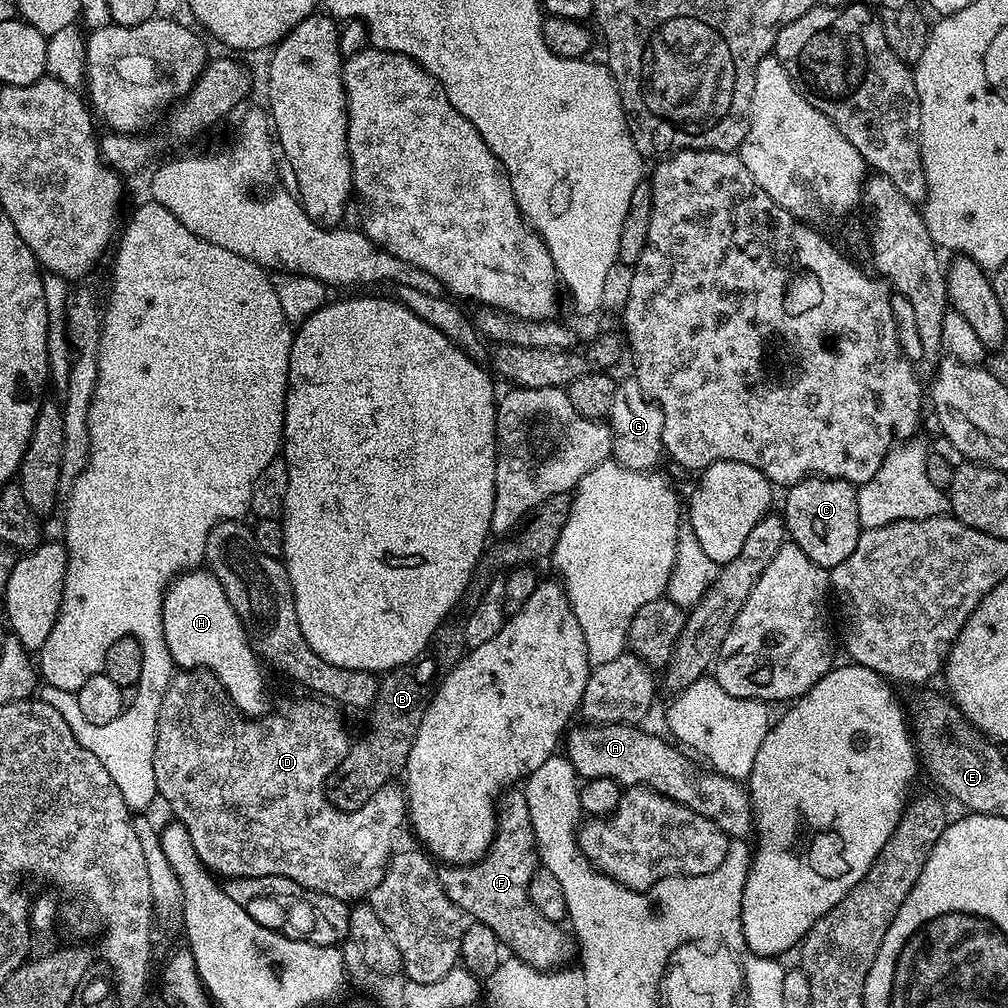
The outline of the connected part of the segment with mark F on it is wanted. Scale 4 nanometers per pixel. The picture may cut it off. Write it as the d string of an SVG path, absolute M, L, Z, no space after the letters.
M509 787L498 801L496 813L496 837L488 847L488 853L475 864L461 864L459 866L444 866L439 869L440 882L443 890L449 895L451 902L461 909L473 921L490 926L505 949L516 952L517 961L531 964L533 968L541 970L555 970L567 965L568 960L577 955L578 945L567 931L560 929L561 925L554 920L542 918L538 910L532 908L528 897L528 883L534 878L538 870L538 859L535 842L534 827L531 825L530 810L527 809L525 793L518 787Z

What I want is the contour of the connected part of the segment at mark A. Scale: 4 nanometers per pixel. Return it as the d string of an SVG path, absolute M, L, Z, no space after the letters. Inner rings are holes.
M589 723L583 727L573 727L566 736L566 757L580 778L585 781L614 779L624 788L653 788L658 794L702 814L702 818L710 818L710 822L719 826L729 838L736 839L737 836L740 839L737 841L744 842L747 836L749 839L753 835L752 797L741 781L731 780L715 770L699 772L675 743L667 744L662 737L643 732L643 727L634 724Z

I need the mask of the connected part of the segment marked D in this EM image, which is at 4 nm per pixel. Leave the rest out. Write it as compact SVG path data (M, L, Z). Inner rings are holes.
M203 670L177 671L162 698L158 730L152 741L159 799L165 800L176 815L173 817L186 826L198 858L220 878L281 875L345 902L368 898L382 882L397 847L396 835L403 824L405 827L405 789L391 783L378 789L366 806L353 812L338 810L326 798L324 787L338 762L346 758L350 739L339 714L332 709L335 707L316 698L292 700L276 713L256 719L236 718L240 720L228 728L220 717L222 696L217 688L215 676Z

